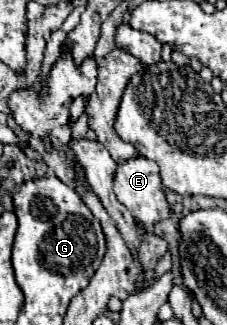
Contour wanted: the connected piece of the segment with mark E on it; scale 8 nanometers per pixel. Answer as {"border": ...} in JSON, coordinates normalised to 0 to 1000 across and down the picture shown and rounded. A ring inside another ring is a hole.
{"border":[[[599,483],[555,502],[520,508],[520,526],[502,538],[502,594],[520,618],[608,674],[634,698],[670,698],[696,680],[740,674],[749,637],[731,618],[731,588],[714,582],[714,551],[705,551],[705,520],[678,495],[643,483]]]}

